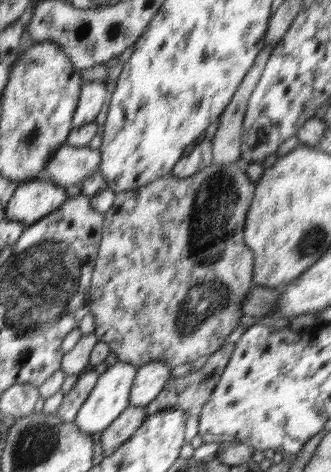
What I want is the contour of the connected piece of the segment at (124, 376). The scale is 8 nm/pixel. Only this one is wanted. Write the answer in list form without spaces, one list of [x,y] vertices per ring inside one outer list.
[[[117,361],[99,375],[94,389],[73,421],[80,432],[90,436],[104,432],[116,421],[116,418],[120,417],[120,414],[129,407],[130,392],[137,369],[133,364]]]

